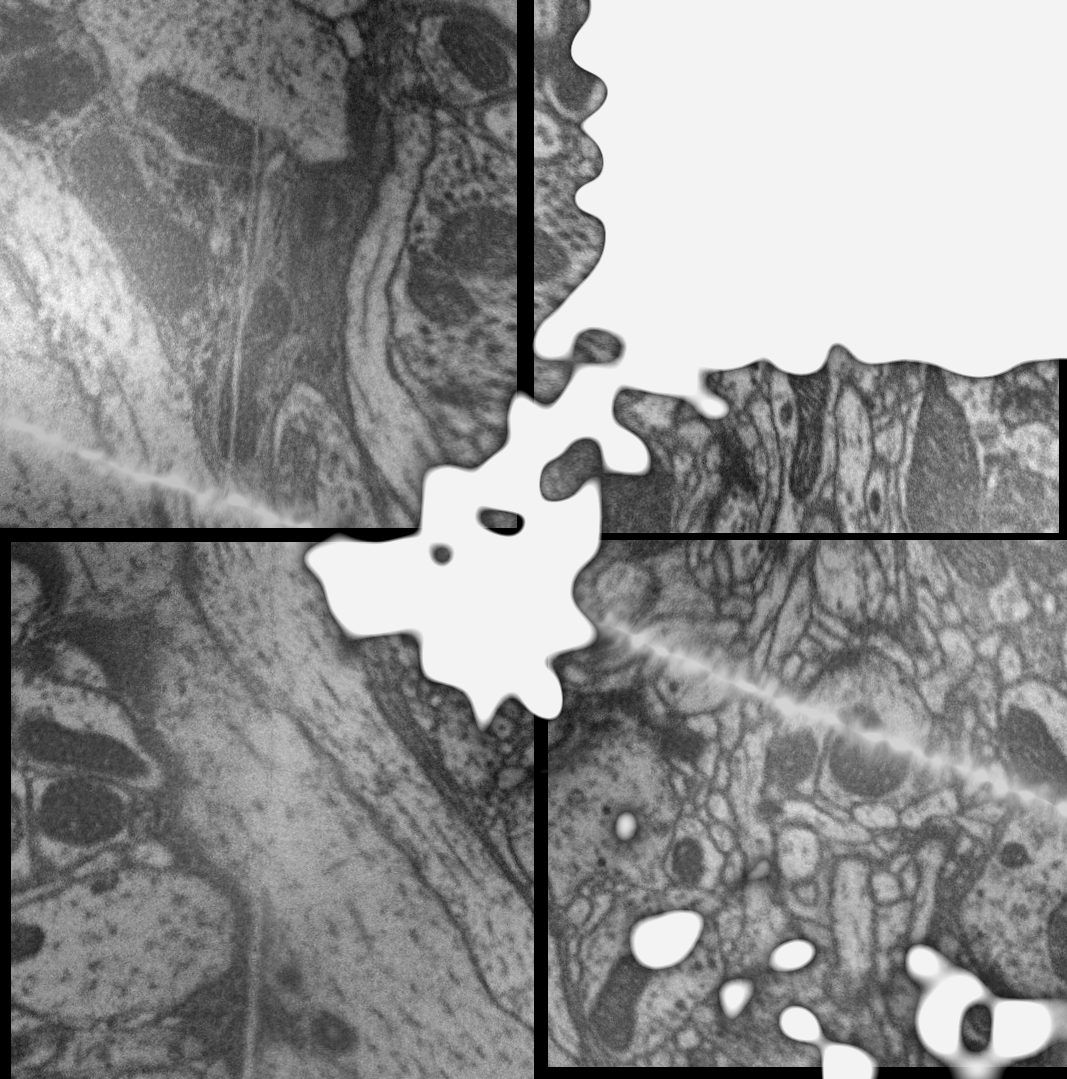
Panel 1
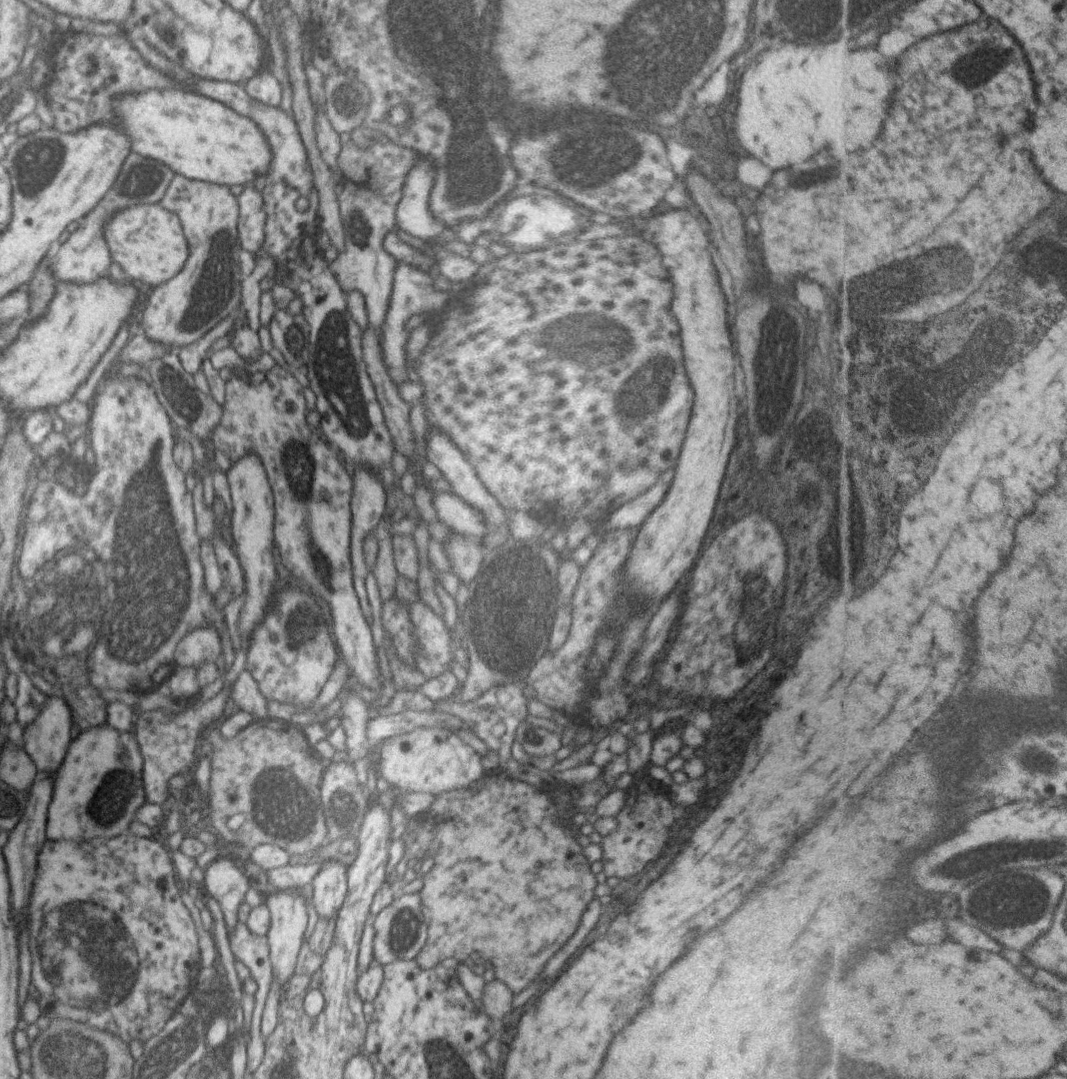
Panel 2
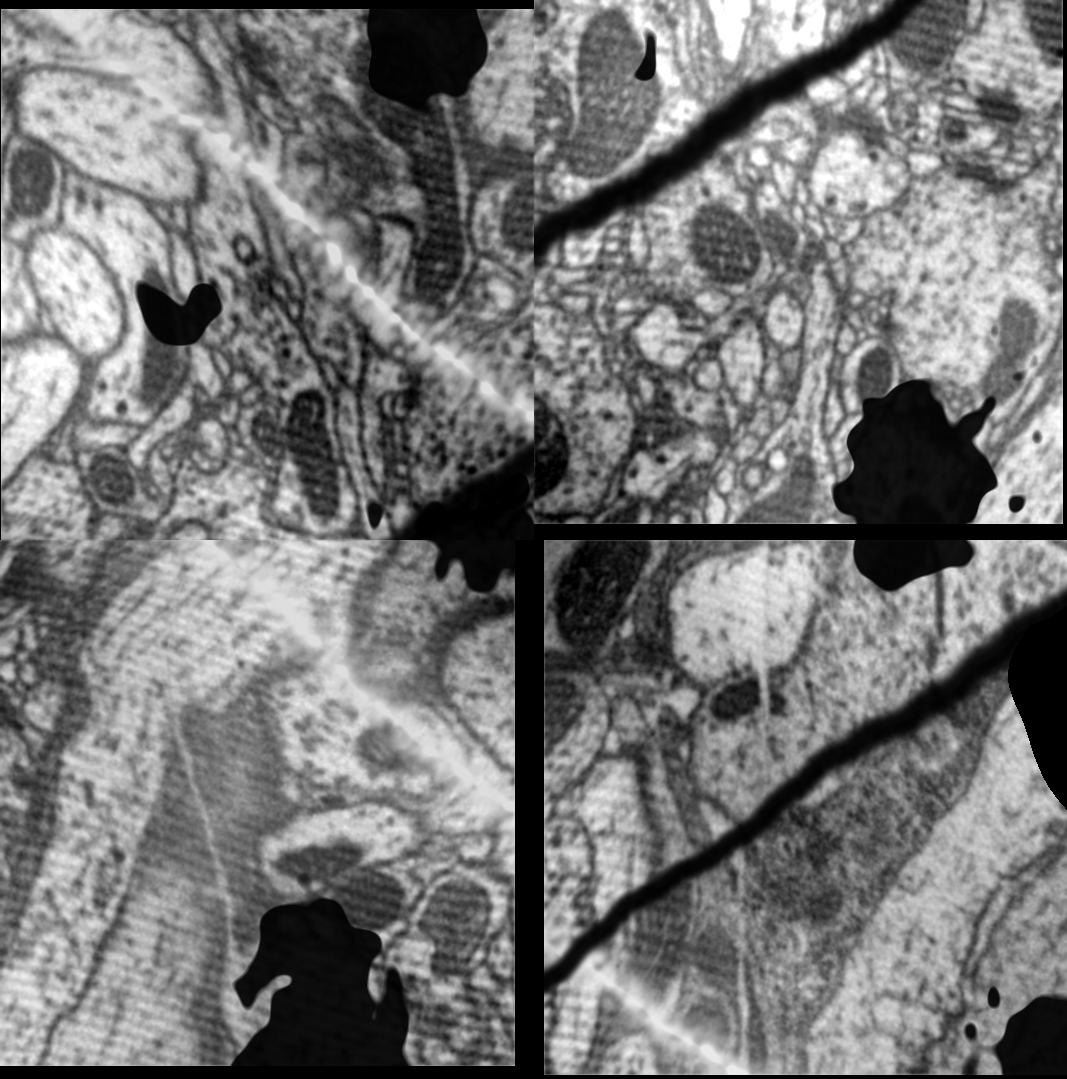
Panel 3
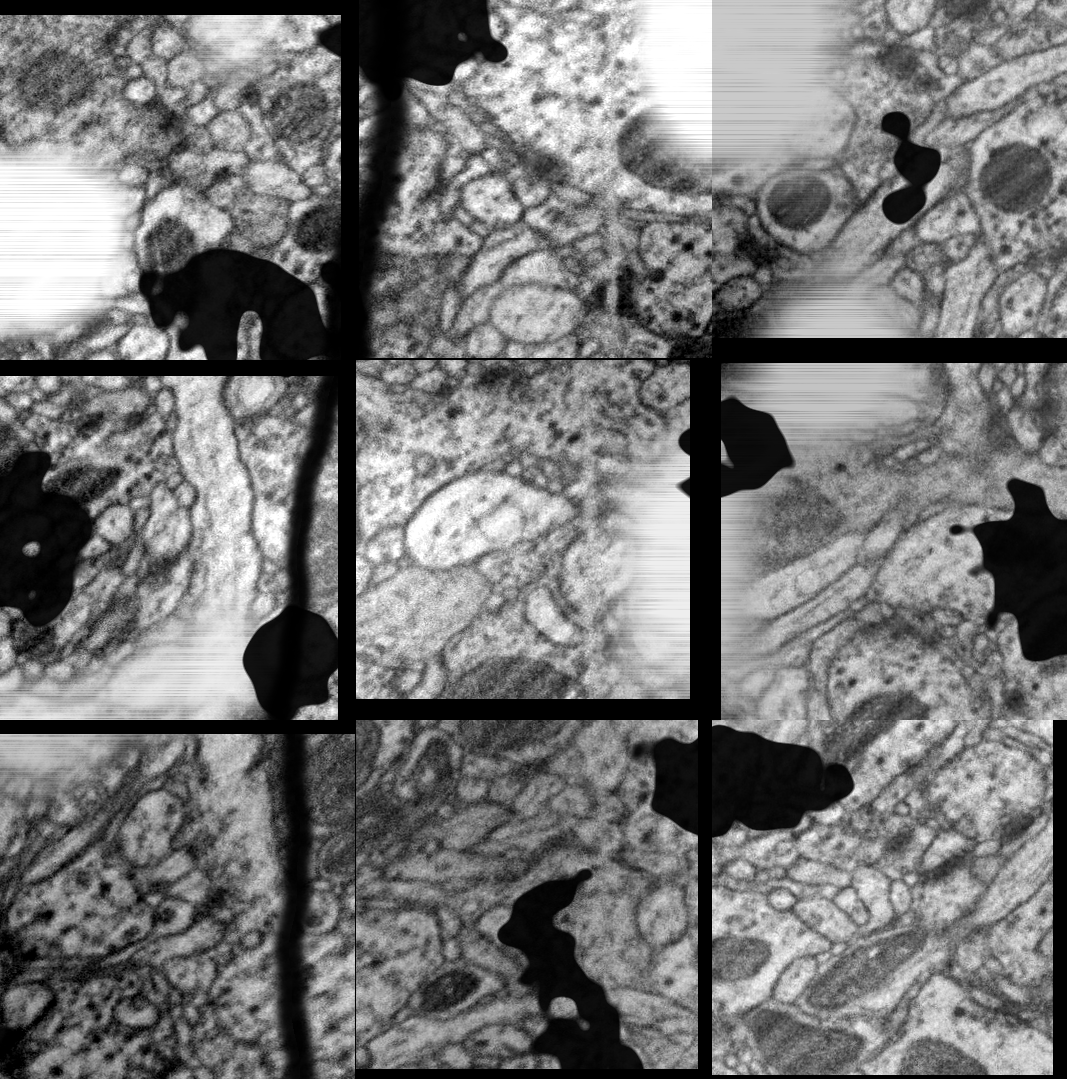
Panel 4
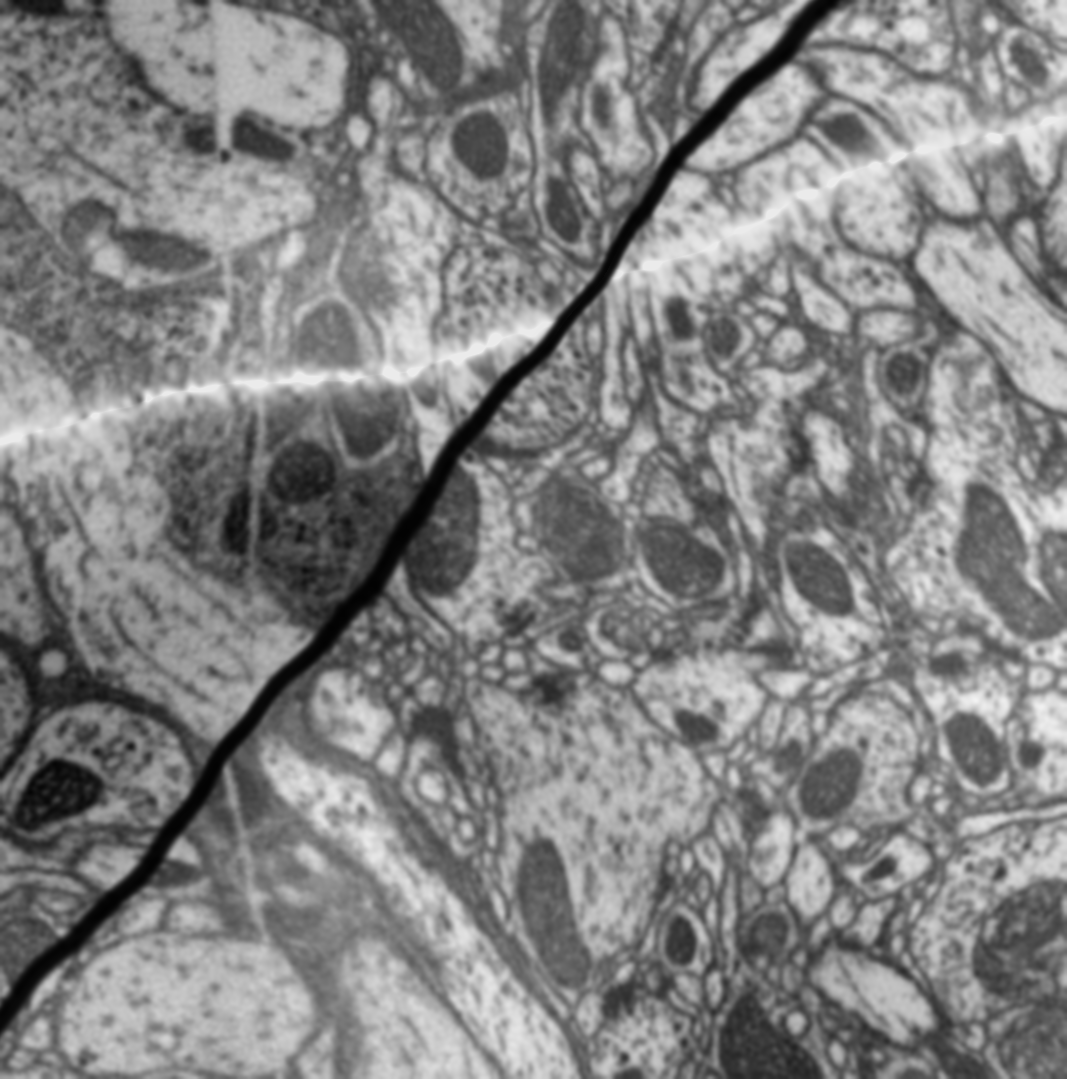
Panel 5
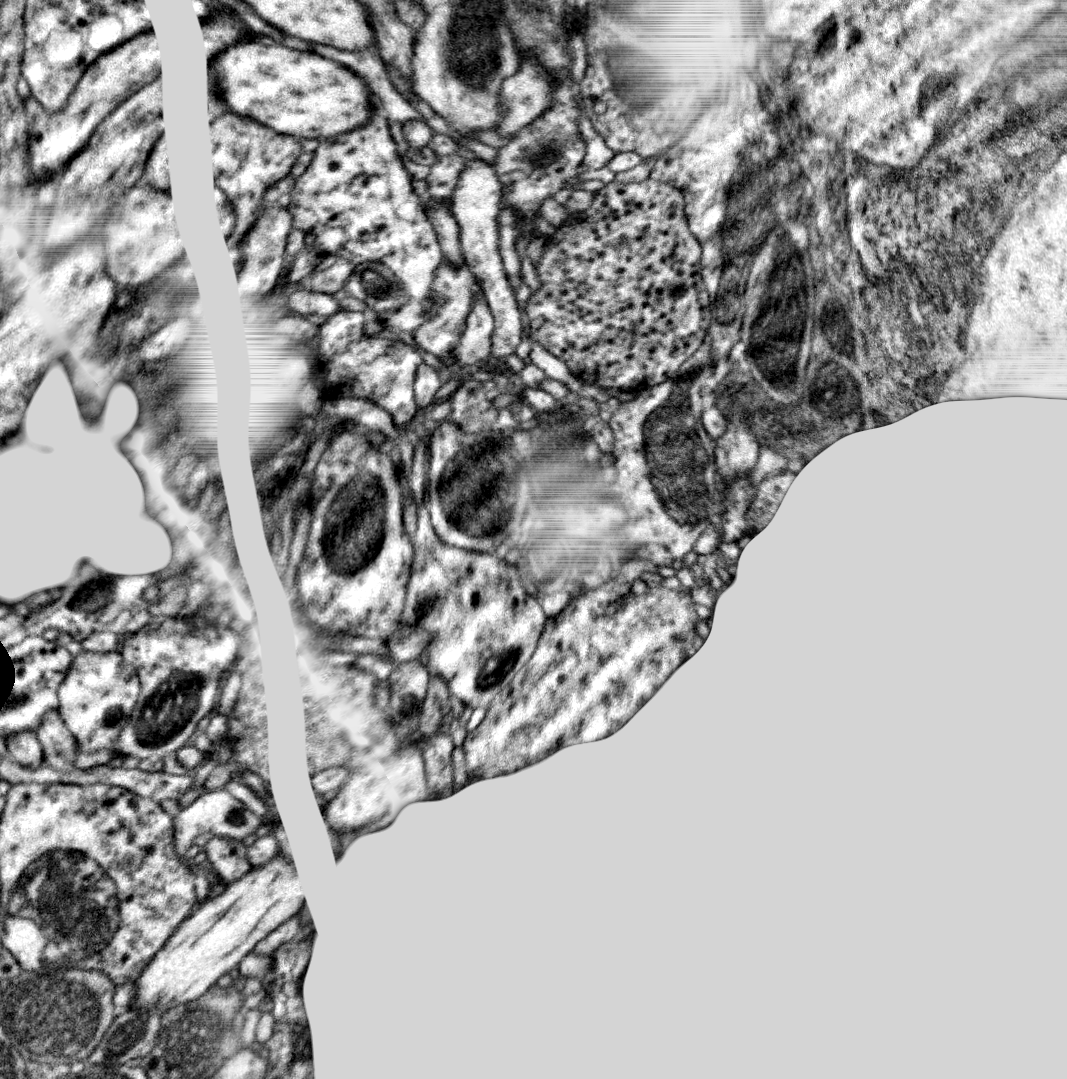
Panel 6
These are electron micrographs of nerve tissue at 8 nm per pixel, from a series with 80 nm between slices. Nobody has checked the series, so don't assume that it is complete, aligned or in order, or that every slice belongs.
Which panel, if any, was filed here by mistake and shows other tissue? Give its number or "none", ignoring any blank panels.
4

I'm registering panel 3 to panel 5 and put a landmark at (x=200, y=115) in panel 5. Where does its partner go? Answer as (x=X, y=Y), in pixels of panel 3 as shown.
(x=778, y=672)

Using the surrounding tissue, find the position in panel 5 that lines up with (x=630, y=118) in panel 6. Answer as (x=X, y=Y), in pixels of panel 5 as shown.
(x=500, y=178)

